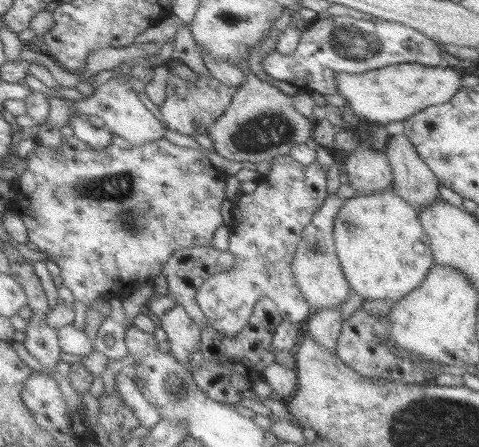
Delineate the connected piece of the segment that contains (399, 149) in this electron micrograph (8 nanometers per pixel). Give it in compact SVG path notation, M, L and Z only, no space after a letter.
M404 134L390 135L384 154L392 174L390 188L415 210L429 206L439 195L439 181L419 159Z

